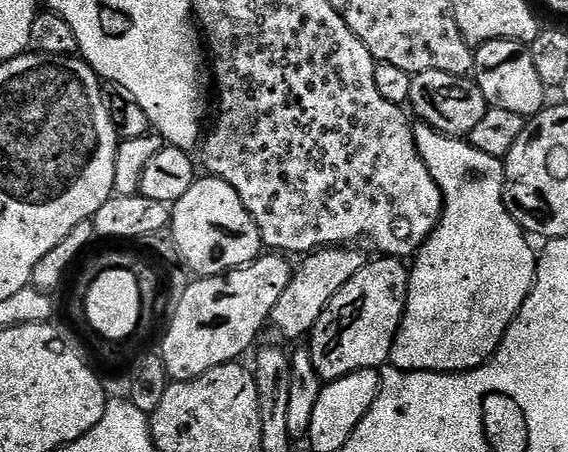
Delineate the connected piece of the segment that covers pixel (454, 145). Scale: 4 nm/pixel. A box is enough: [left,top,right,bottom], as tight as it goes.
[388,125,538,374]

